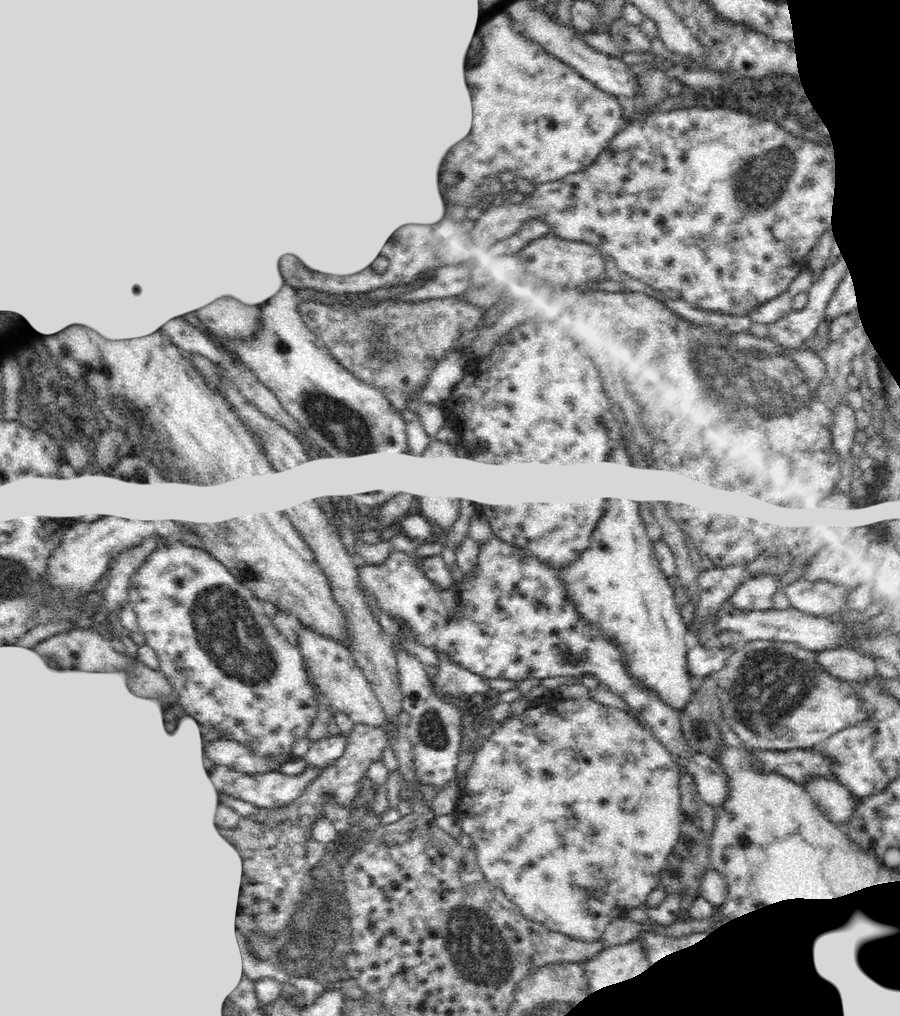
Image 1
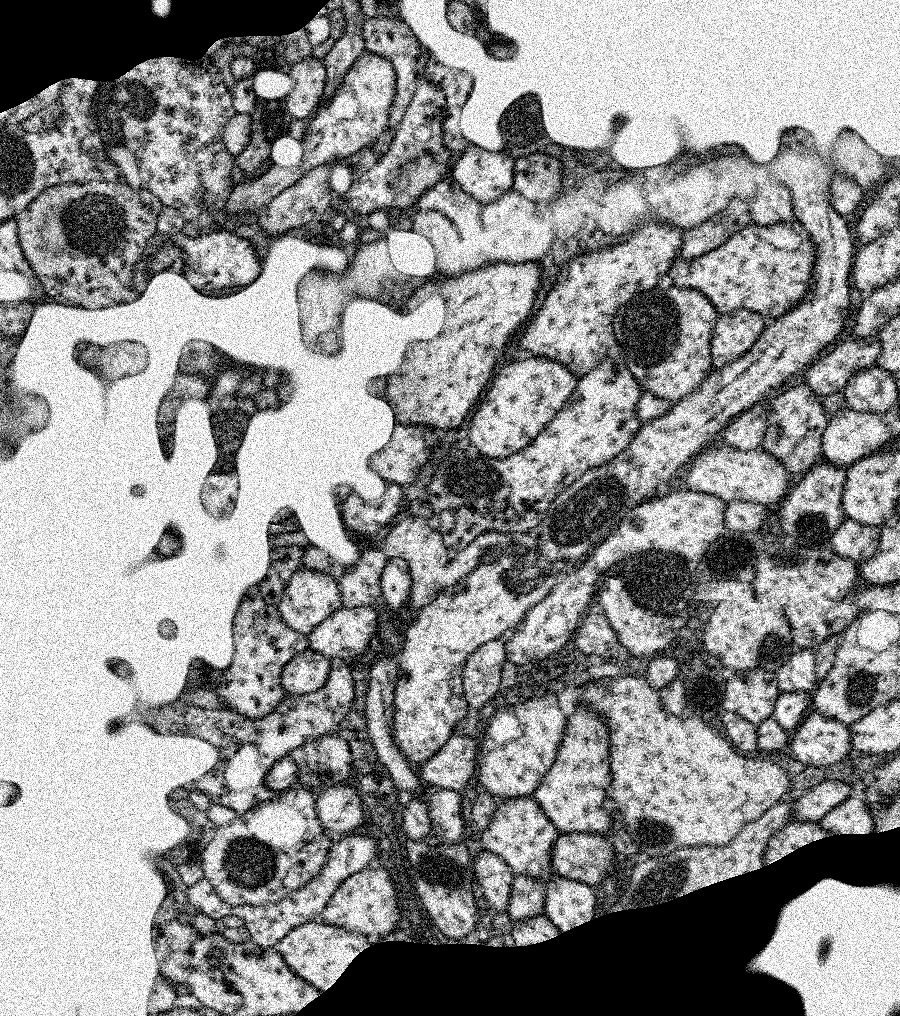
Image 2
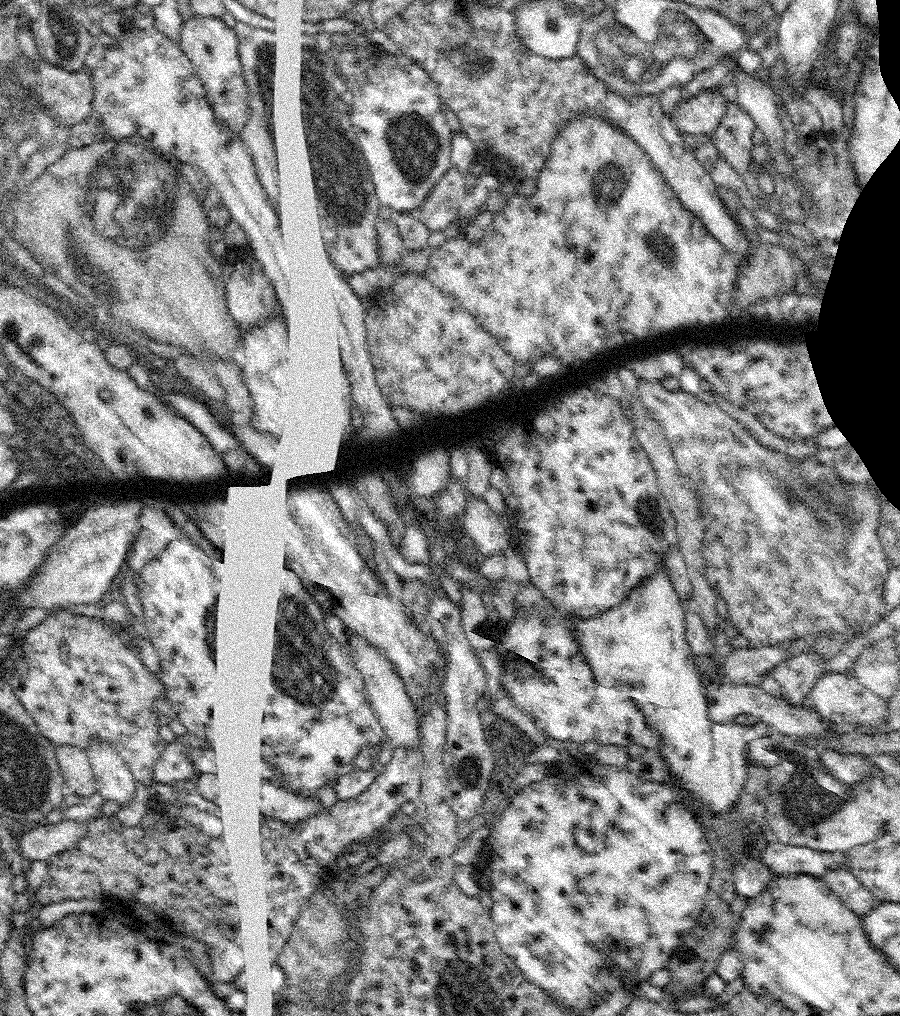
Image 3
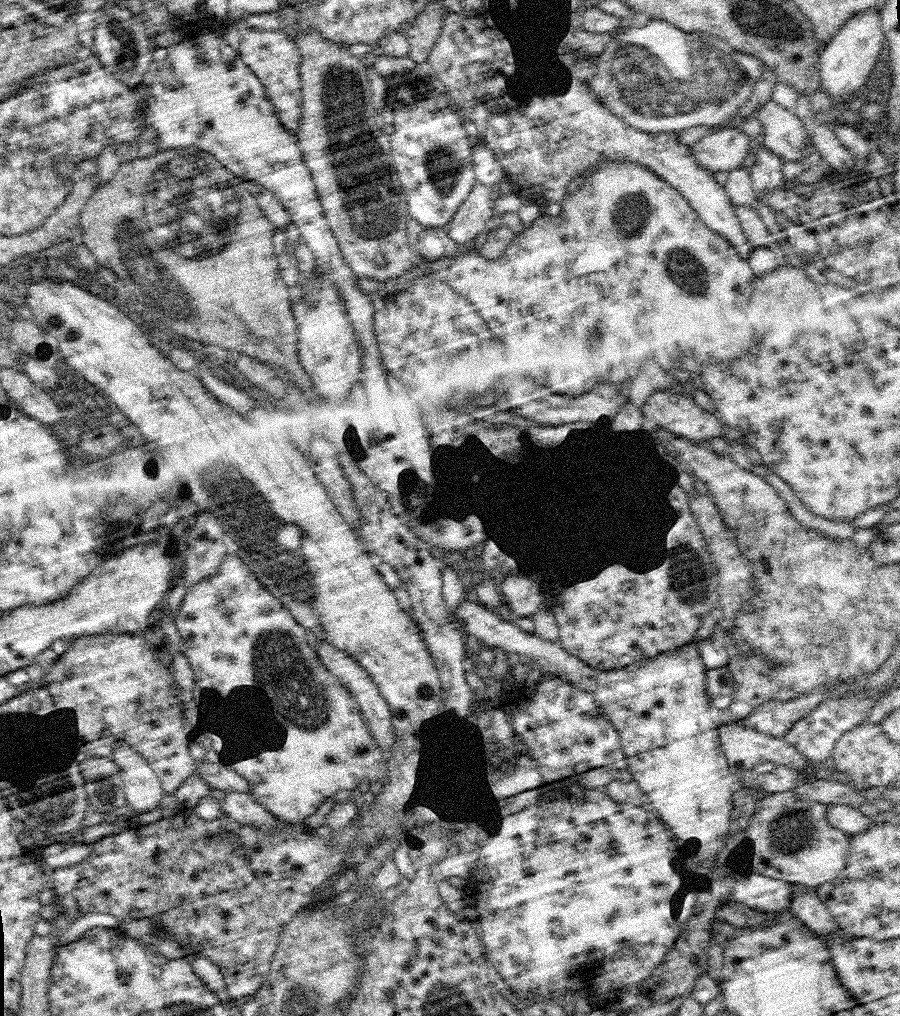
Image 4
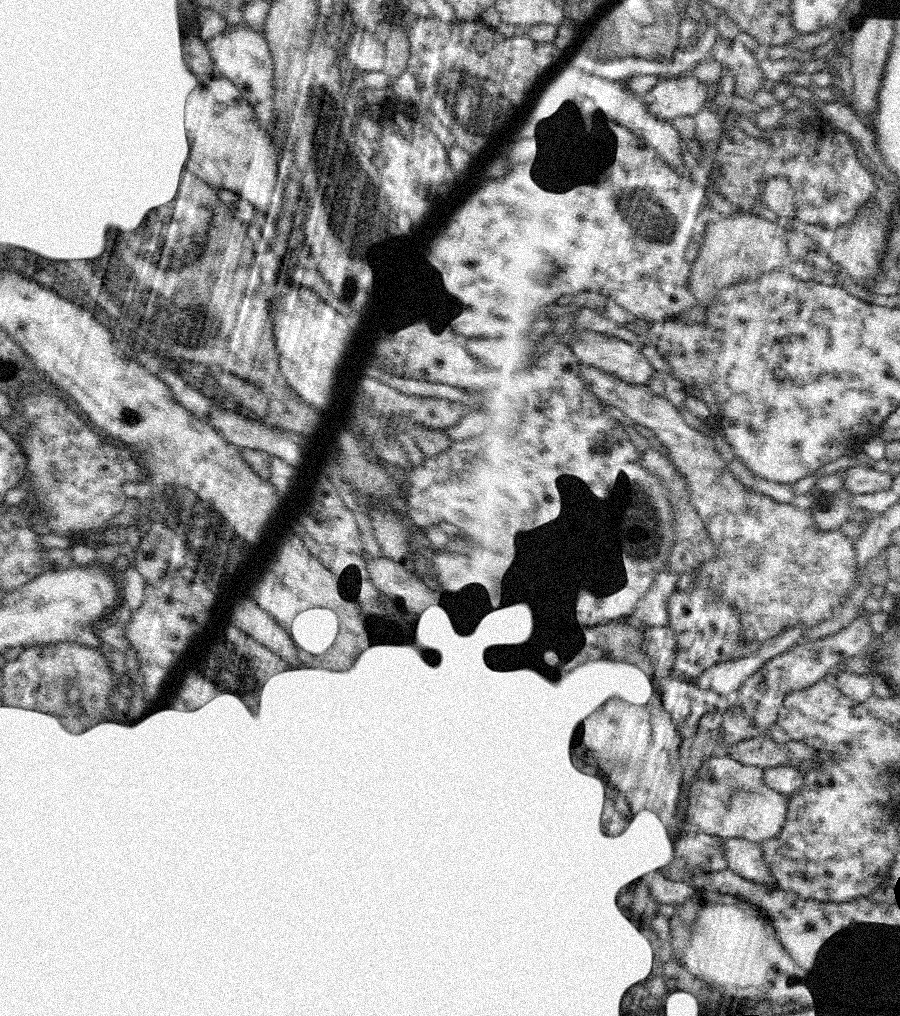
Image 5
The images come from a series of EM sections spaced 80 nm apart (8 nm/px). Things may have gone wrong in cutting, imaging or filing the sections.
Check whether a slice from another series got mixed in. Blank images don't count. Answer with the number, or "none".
2

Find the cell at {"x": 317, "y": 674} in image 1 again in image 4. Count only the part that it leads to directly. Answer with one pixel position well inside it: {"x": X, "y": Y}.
{"x": 358, "y": 681}

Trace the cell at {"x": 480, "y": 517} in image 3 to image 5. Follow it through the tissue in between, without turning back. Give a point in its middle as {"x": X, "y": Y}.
{"x": 457, "y": 572}

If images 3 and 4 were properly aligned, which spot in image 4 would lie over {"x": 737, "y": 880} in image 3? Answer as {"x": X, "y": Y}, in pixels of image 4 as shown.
{"x": 715, "y": 909}

